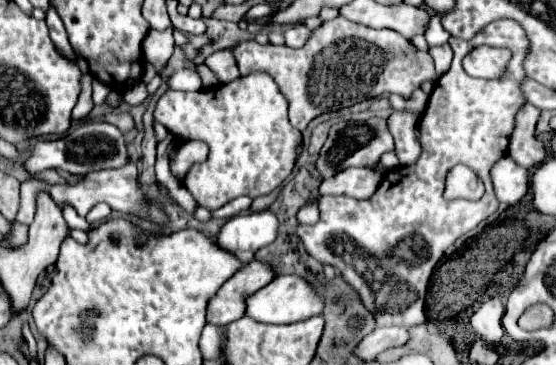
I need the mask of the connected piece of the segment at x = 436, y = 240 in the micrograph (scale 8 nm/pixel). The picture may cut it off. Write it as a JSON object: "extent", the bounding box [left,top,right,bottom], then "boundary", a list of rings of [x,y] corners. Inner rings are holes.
{"extent":[298,19,530,327],"boundary":[[[498,19],[478,31],[470,41],[452,37],[448,43],[454,51],[454,59],[450,69],[436,81],[420,119],[420,159],[414,165],[388,171],[370,199],[360,201],[344,195],[322,195],[318,205],[320,221],[316,225],[298,227],[298,237],[306,251],[320,263],[334,265],[342,273],[366,309],[376,315],[378,327],[414,327],[426,321],[424,303],[428,283],[446,247],[498,209],[490,169],[506,155],[514,131],[514,117],[526,103],[520,85],[526,79],[524,59],[530,51],[530,41],[526,41],[526,33],[516,21]],[[480,45],[508,47],[514,51],[506,79],[486,81],[464,73],[462,59]],[[458,163],[480,173],[486,185],[482,199],[444,199],[446,173]]]}

